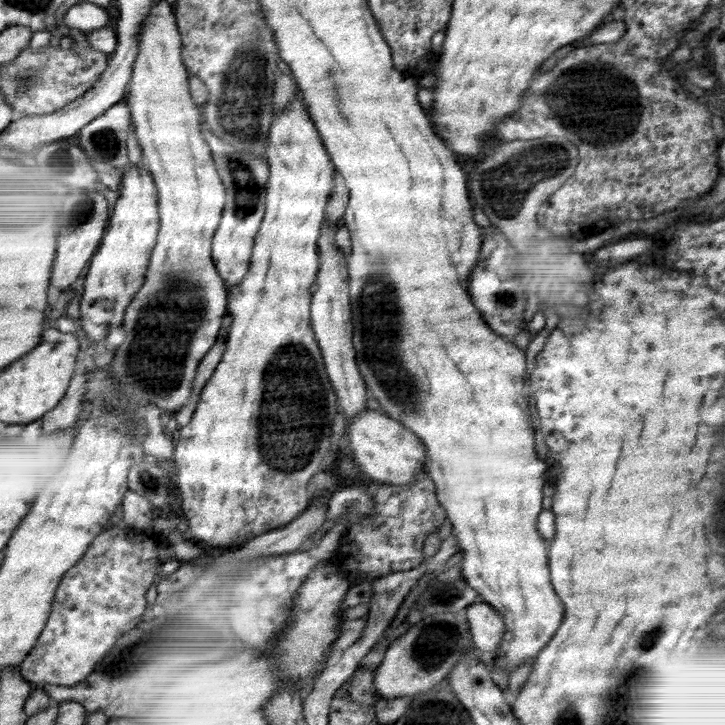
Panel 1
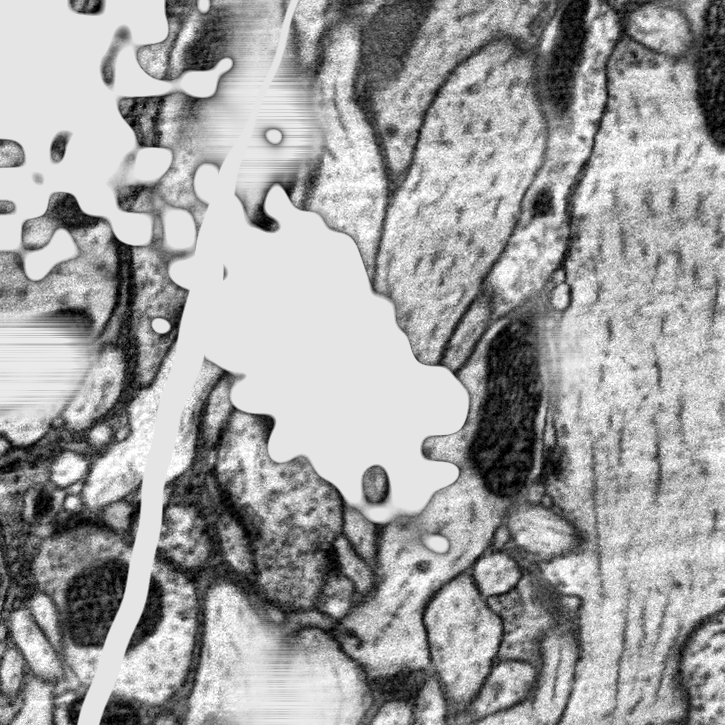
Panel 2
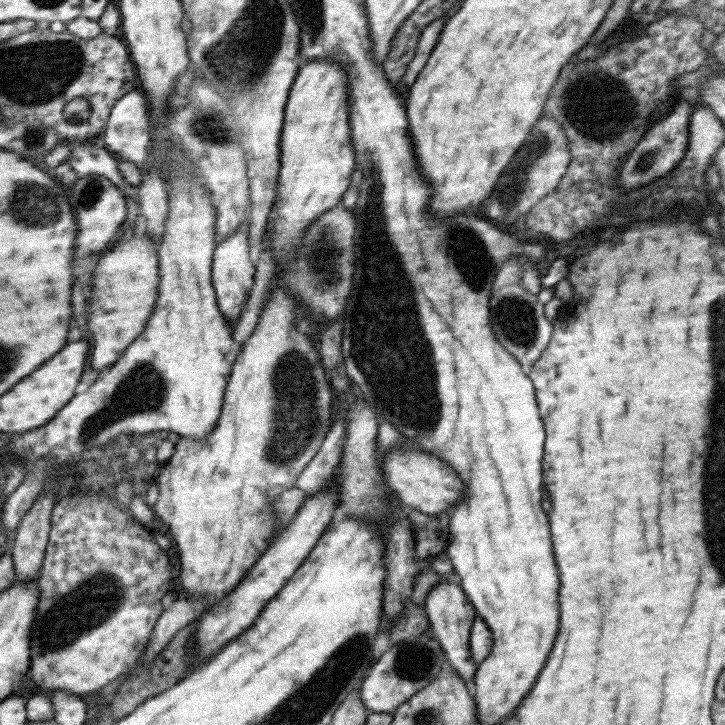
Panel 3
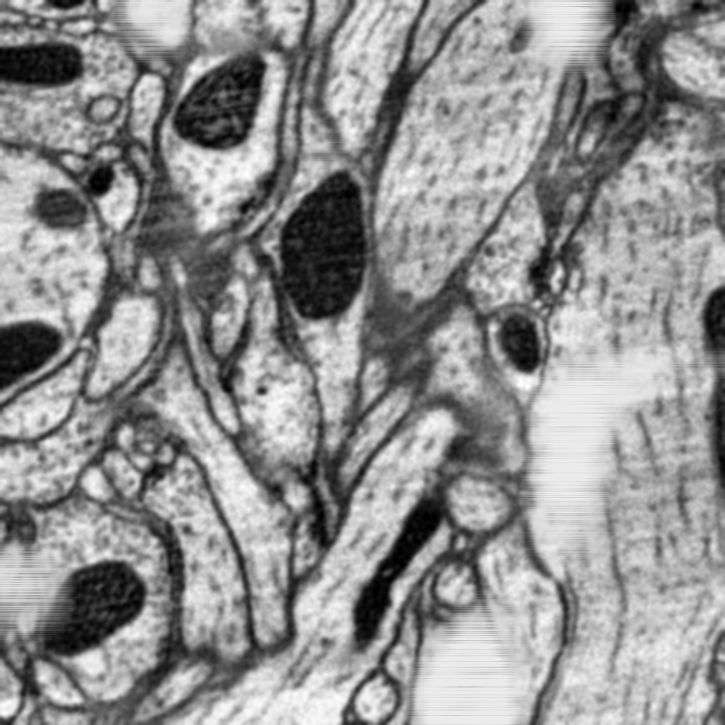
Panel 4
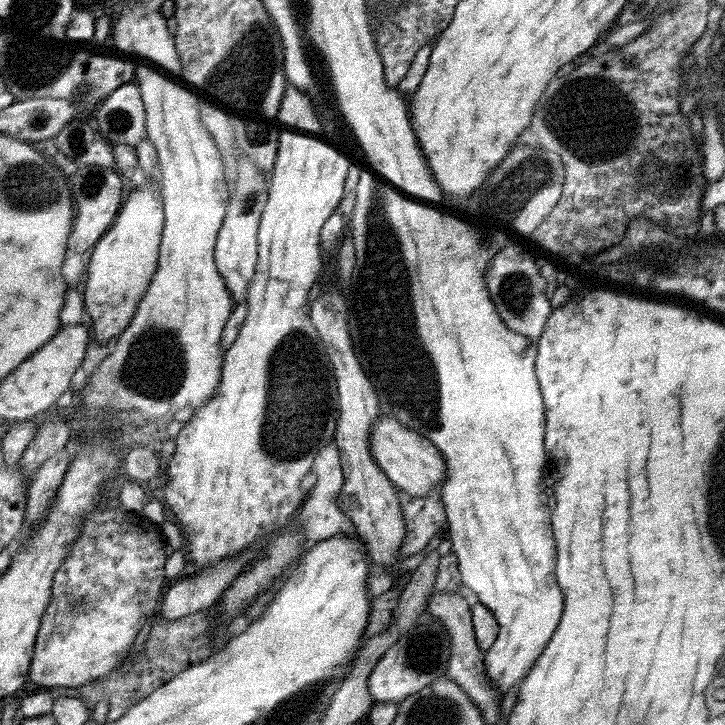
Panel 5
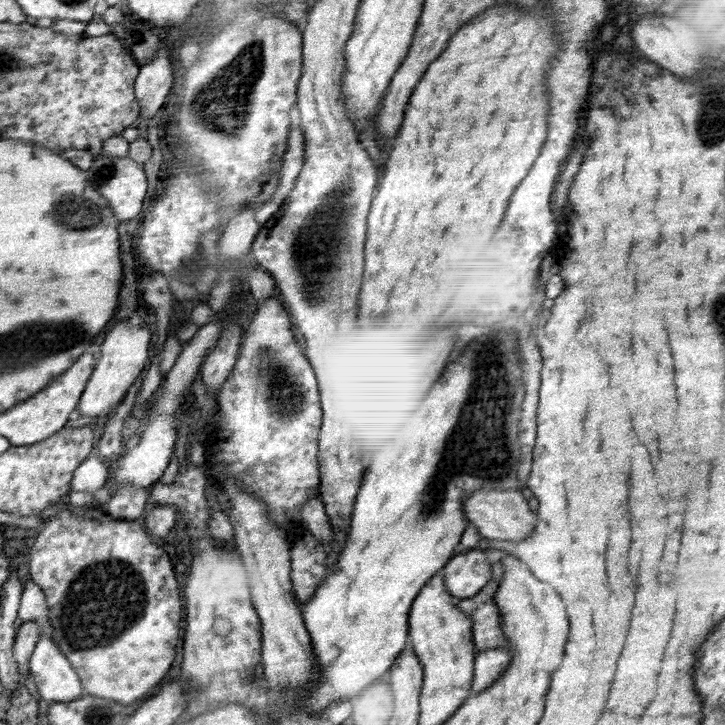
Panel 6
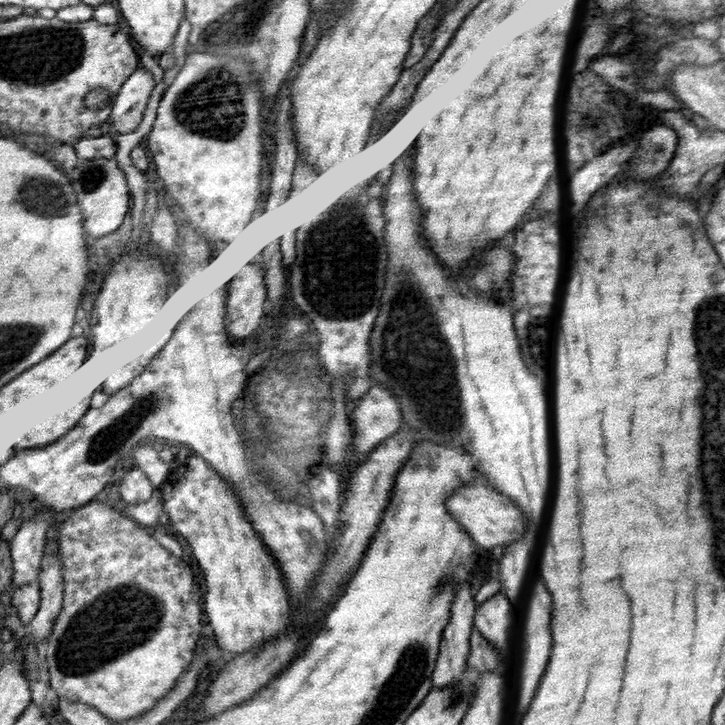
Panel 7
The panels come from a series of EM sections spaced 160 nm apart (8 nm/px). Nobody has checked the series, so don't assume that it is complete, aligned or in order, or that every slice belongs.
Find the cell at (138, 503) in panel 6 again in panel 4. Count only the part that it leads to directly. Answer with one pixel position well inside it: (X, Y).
(129, 481)

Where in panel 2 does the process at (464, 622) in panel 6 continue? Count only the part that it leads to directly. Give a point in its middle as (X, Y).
(466, 637)

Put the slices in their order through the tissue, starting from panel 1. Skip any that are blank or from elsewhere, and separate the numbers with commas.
1, 5, 3, 7, 4, 6, 2

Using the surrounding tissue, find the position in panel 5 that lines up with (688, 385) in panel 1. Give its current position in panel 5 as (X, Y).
(695, 367)

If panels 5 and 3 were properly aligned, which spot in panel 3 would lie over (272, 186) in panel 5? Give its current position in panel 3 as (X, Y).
(268, 197)

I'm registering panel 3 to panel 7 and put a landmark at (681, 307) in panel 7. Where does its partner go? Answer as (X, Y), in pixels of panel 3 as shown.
(694, 302)

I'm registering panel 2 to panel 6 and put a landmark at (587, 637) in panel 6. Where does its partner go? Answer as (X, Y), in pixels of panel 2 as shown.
(597, 640)

